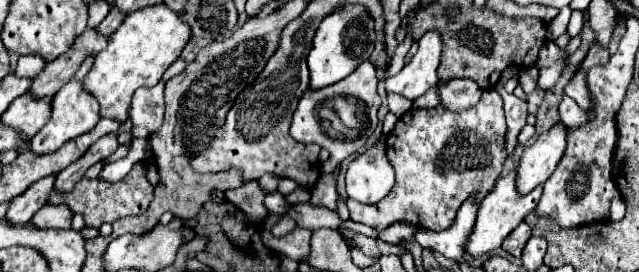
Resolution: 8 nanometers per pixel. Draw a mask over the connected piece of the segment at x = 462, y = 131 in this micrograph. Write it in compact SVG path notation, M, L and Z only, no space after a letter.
M495 88L483 90L483 96L477 106L473 106L467 112L449 112L441 106L419 110L411 108L405 112L395 128L387 134L387 154L391 164L395 166L397 182L393 190L377 204L365 205L353 199L347 200L347 208L351 212L351 220L363 222L371 226L375 232L383 232L393 222L405 222L427 230L445 230L453 224L455 214L463 200L469 196L483 198L493 186L497 176L501 174L503 162L505 162L505 118L503 118L503 98Z

